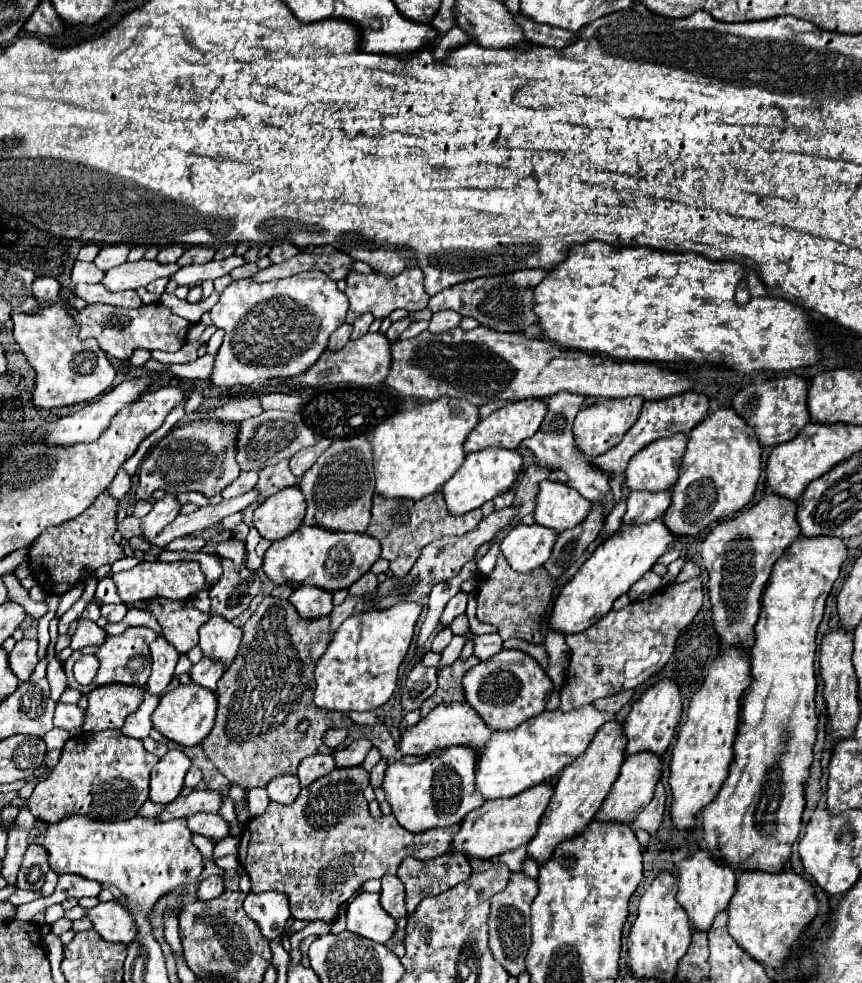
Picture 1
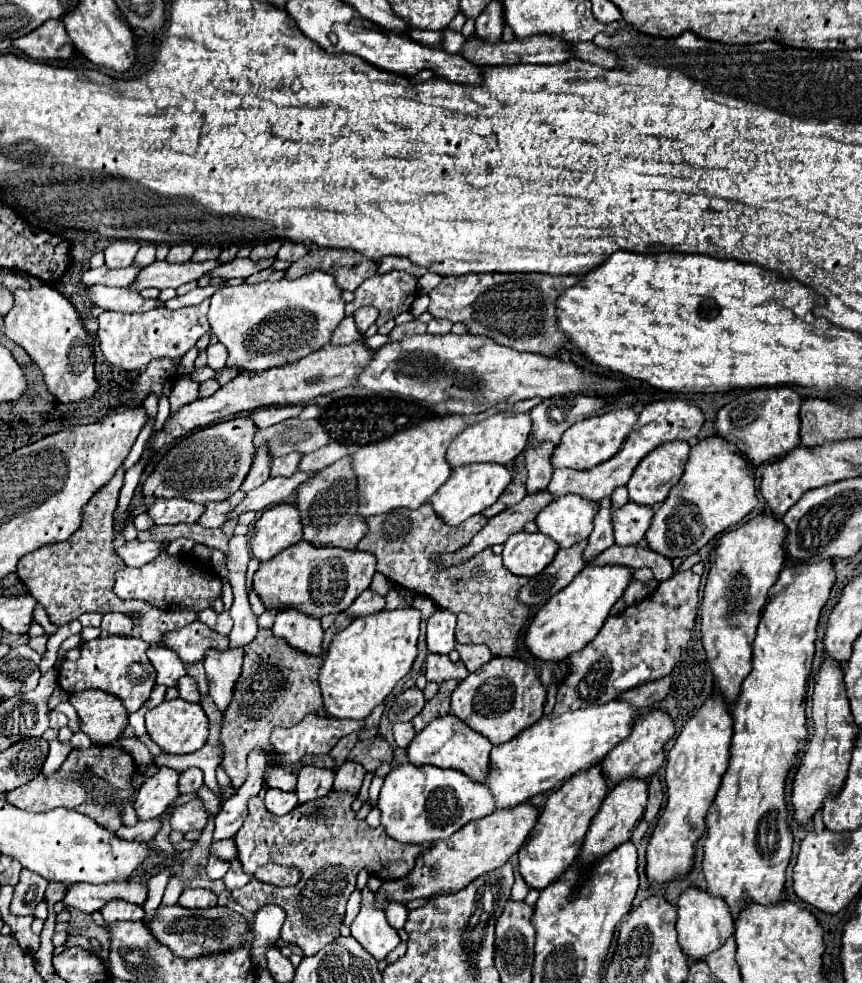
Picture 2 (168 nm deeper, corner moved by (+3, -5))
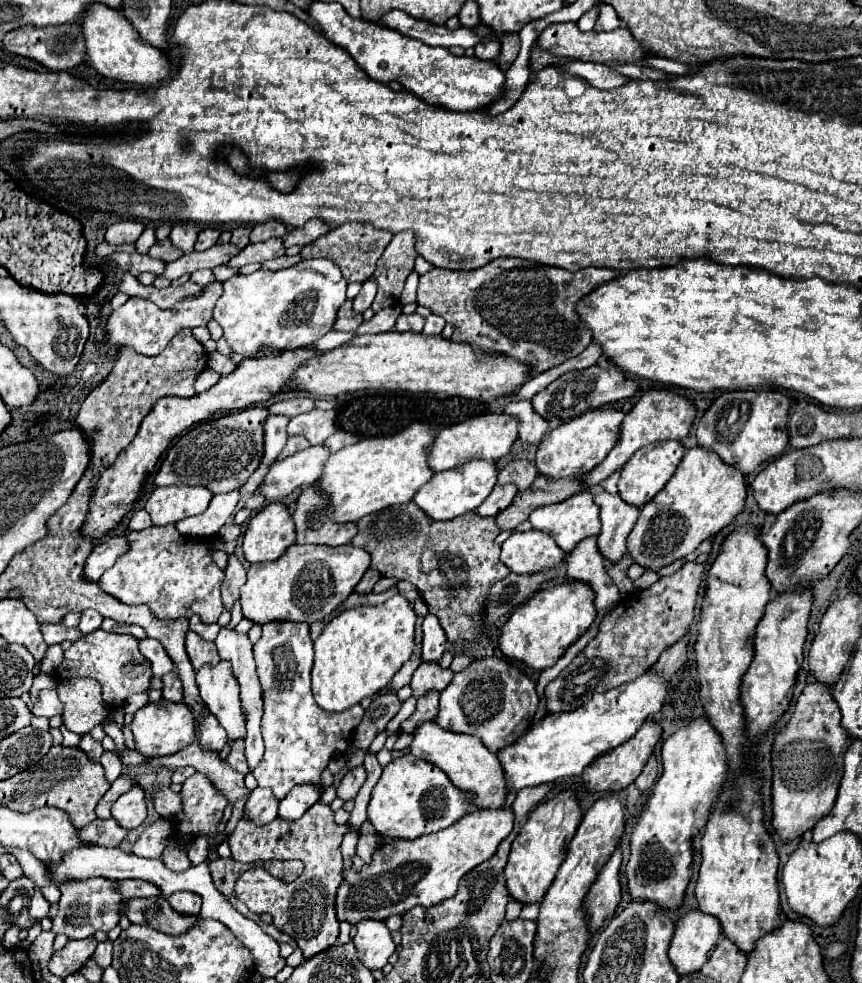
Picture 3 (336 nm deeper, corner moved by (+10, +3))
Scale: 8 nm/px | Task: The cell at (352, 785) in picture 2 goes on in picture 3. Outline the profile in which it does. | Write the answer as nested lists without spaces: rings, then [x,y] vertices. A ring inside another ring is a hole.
[[[363,766],[353,768],[353,770],[347,772],[345,778],[341,780],[341,784],[339,784],[339,788],[337,788],[337,796],[339,796],[343,802],[353,800],[353,798],[357,796],[359,788],[363,786],[365,778],[367,778],[367,774],[365,774],[365,768],[363,768]]]

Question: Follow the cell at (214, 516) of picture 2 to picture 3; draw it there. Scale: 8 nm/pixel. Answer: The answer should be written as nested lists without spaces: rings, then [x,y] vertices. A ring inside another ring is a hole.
[[[237,490],[229,492],[229,494],[213,496],[209,508],[203,514],[193,516],[193,518],[185,518],[185,520],[177,522],[175,526],[181,534],[187,534],[187,536],[213,538],[219,532],[219,528],[227,522],[227,518],[235,514],[239,498],[241,498],[241,494]]]

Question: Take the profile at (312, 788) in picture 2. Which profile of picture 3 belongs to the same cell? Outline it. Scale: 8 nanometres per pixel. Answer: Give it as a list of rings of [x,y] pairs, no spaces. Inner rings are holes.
[[[311,784],[295,786],[291,794],[287,794],[287,798],[279,804],[279,816],[289,822],[299,820],[307,812],[307,808],[311,808],[317,800],[319,800],[319,792],[315,786]]]

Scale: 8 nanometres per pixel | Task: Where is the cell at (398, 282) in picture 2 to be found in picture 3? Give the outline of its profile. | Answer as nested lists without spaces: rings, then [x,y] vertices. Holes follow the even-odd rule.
[[[399,232],[393,236],[391,244],[385,248],[383,256],[377,262],[375,280],[377,280],[377,296],[373,300],[373,310],[379,312],[387,306],[397,306],[403,284],[407,276],[415,270],[415,238],[413,232]]]

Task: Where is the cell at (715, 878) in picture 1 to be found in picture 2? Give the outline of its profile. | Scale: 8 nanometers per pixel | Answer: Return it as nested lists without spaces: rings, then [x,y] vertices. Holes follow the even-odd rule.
[[[690,886],[680,894],[680,900],[678,900],[676,930],[678,930],[678,942],[680,942],[682,950],[688,954],[688,958],[698,960],[698,958],[706,958],[720,944],[724,944],[724,940],[728,936],[732,936],[734,918],[730,914],[728,904],[724,902],[724,898],[714,898],[704,888]]]

